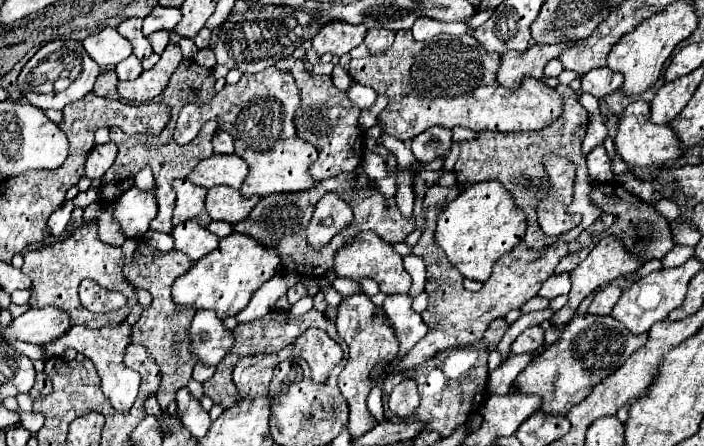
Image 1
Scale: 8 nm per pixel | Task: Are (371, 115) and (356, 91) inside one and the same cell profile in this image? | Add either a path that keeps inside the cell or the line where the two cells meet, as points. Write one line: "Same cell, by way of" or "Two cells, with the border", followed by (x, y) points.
Two cells, with the border (360, 110), (366, 110), (371, 108), (371, 106), (373, 106), (373, 104), (375, 104), (376, 102), (378, 93)

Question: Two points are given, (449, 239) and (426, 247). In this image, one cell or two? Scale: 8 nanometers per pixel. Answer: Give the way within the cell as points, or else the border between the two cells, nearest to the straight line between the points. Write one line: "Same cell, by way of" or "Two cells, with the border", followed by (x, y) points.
Two cells, with the border (448, 204), (439, 214), (435, 240), (443, 249), (443, 252), (445, 252), (447, 260), (459, 270), (464, 279)

